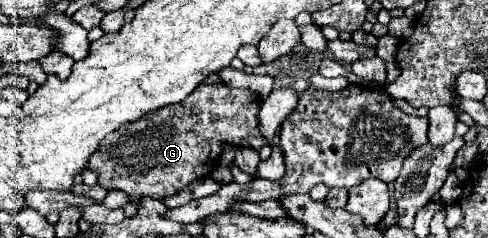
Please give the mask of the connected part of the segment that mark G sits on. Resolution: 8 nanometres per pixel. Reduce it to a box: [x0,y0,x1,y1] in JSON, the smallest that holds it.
[89,73,267,203]

